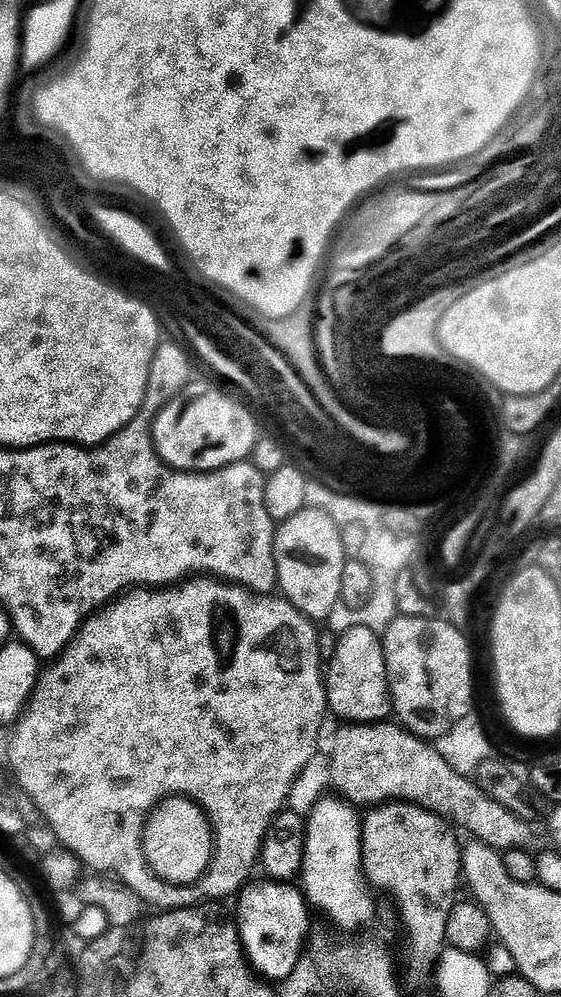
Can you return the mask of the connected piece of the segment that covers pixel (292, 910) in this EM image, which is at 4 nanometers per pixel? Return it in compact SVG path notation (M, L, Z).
M264 878L261 884L249 883L239 893L240 900L240 940L249 961L259 975L269 981L284 980L299 964L306 952L309 939L310 905L305 893L295 883Z

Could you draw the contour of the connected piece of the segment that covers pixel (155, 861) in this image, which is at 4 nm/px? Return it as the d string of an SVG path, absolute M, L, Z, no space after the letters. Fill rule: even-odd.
M182 794L182 798L156 798L144 812L140 826L138 844L146 868L174 890L196 890L202 886L210 878L220 856L220 836L206 830L206 824L216 824L212 814L190 814L188 810L194 808L188 806L192 804L188 800L190 796L186 794Z

